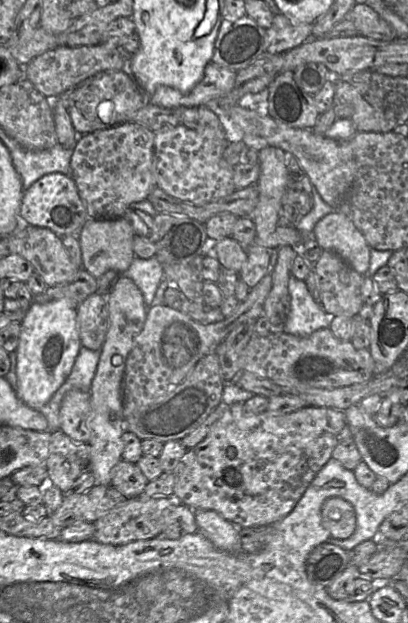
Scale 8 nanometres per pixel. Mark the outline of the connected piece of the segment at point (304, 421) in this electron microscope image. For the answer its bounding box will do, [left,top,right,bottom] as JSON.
[174,403,346,528]

